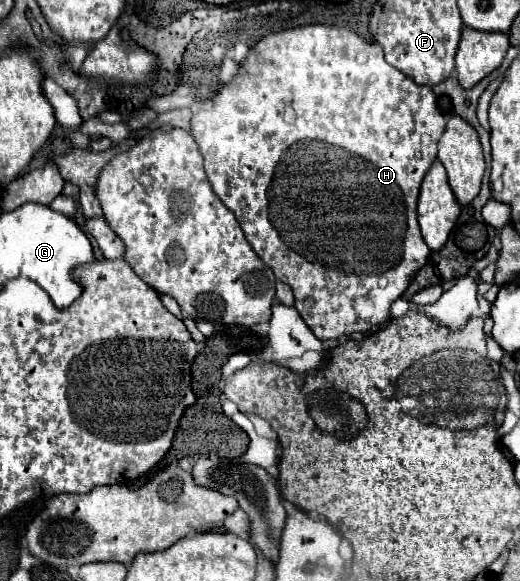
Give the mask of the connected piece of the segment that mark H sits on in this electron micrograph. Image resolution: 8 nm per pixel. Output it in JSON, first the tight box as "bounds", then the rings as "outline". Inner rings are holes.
{"bounds":[191,25,448,339],"outline":[[[305,25],[273,33],[255,43],[247,59],[239,65],[235,79],[223,85],[223,89],[213,97],[213,105],[205,109],[204,115],[192,117],[191,131],[203,155],[205,173],[213,191],[235,213],[253,251],[263,259],[265,265],[273,269],[279,281],[293,289],[295,309],[315,337],[339,339],[351,333],[369,331],[373,325],[387,319],[391,303],[403,295],[415,271],[421,269],[429,257],[429,247],[425,245],[417,223],[417,197],[419,185],[437,157],[437,143],[448,121],[448,116],[439,110],[431,87],[417,87],[411,77],[391,67],[383,59],[383,47],[379,43],[367,43],[357,33],[349,33],[347,27]],[[307,297],[315,301],[313,307],[305,307],[303,301]]]}

